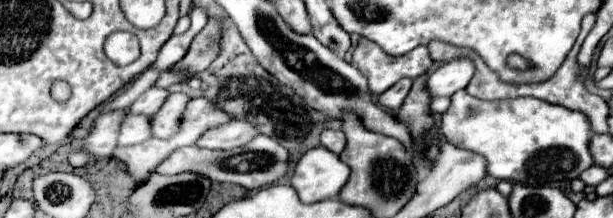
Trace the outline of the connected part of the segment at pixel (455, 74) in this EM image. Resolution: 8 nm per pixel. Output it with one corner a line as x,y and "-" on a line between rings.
466,59
450,61
448,65
436,67
436,71
430,73
426,89
430,97
452,97
456,91
466,89
468,81
472,79
474,65

